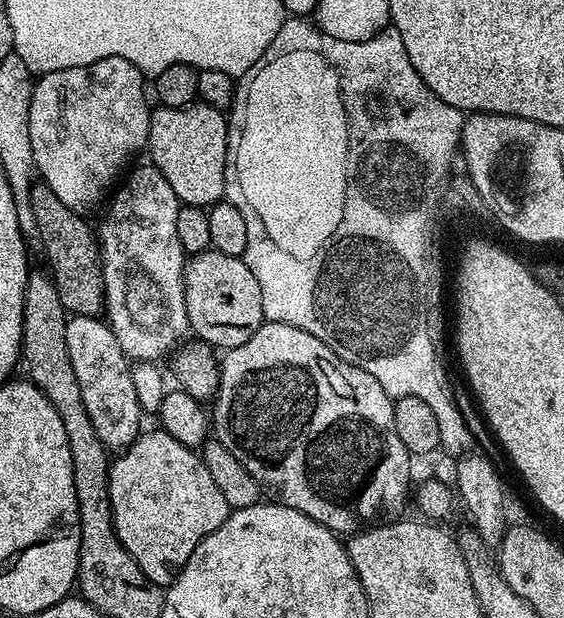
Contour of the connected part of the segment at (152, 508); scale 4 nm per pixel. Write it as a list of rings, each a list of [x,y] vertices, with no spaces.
[[[141,432],[138,438],[117,456],[121,457],[117,461],[115,458],[109,464],[108,486],[114,527],[122,547],[126,547],[130,555],[134,555],[138,567],[142,567],[145,575],[161,587],[167,587],[175,581],[177,567],[184,566],[192,558],[194,547],[198,547],[198,543],[206,535],[222,527],[230,510],[222,491],[218,491],[218,483],[214,483],[210,471],[206,471],[203,456],[178,443],[178,439],[174,439],[169,433],[155,432]]]

